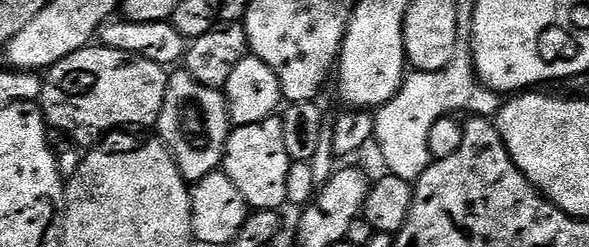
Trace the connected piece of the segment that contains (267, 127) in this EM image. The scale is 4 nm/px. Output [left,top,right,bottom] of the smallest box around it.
[222,119,294,209]

